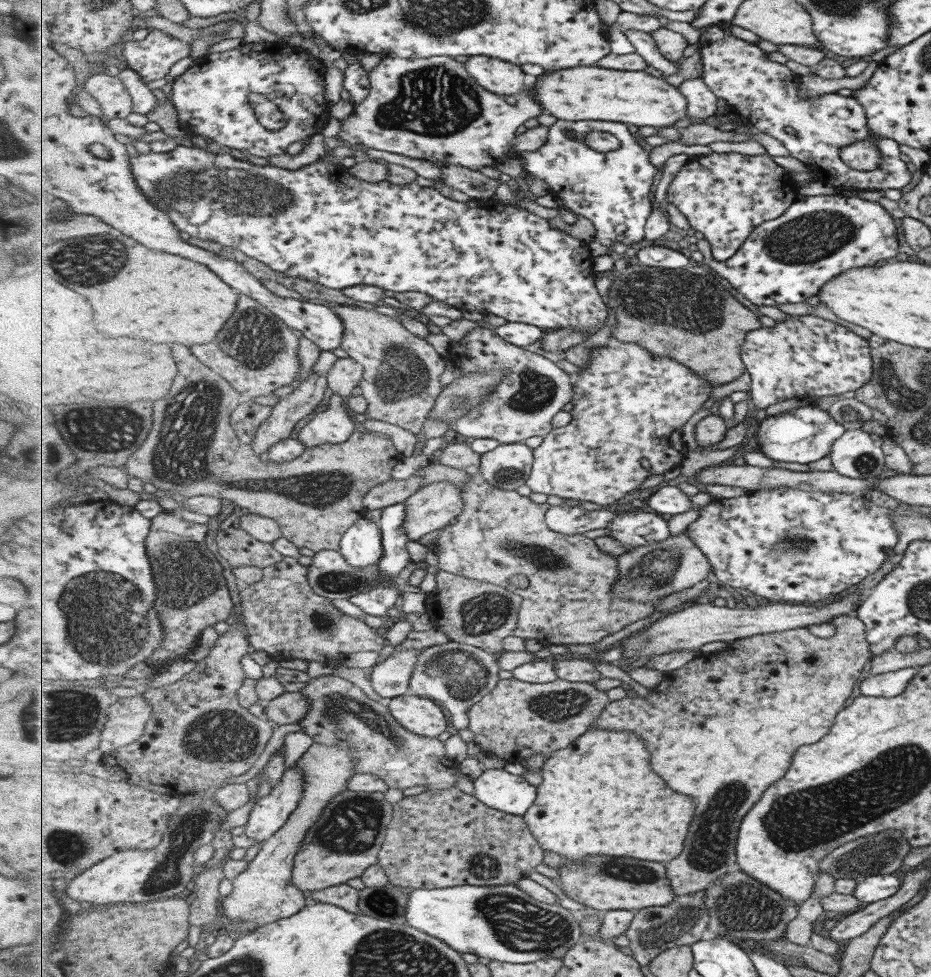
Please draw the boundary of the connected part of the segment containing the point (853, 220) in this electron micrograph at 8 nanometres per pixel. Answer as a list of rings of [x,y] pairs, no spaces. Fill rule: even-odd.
[[[799,195],[798,202],[786,214],[759,226],[735,253],[734,258],[726,262],[715,259],[712,245],[704,238],[697,243],[697,260],[725,278],[735,286],[737,292],[756,306],[799,304],[809,296],[817,295],[821,286],[847,270],[871,267],[879,260],[894,260],[899,252],[896,230],[893,218],[876,202],[839,195],[821,198]]]

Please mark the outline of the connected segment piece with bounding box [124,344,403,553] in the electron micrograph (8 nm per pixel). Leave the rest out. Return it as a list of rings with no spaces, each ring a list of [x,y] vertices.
[[[175,344],[175,348],[173,348],[173,350],[175,350],[175,360],[179,362],[179,378],[177,378],[177,382],[181,382],[183,386],[181,386],[181,384],[179,384],[179,388],[175,388],[175,386],[173,386],[173,390],[171,390],[169,398],[163,398],[163,400],[161,400],[161,406],[165,408],[165,412],[161,412],[161,408],[159,408],[159,406],[155,408],[155,426],[153,426],[153,432],[151,432],[151,436],[149,436],[147,444],[145,444],[141,450],[137,450],[135,454],[132,454],[129,457],[129,460],[124,467],[126,471],[132,477],[139,478],[144,483],[154,485],[159,491],[164,491],[166,495],[171,495],[174,498],[193,498],[194,496],[214,494],[220,499],[231,501],[243,511],[273,518],[273,520],[278,521],[281,525],[283,537],[289,541],[293,541],[293,543],[298,547],[304,546],[316,553],[324,550],[339,551],[343,535],[359,519],[363,518],[365,516],[365,512],[367,512],[365,505],[365,497],[367,496],[367,493],[369,493],[369,491],[371,491],[375,486],[382,485],[385,482],[393,480],[391,478],[391,472],[393,472],[392,468],[397,464],[397,462],[401,462],[401,459],[403,458],[403,454],[398,447],[395,446],[394,442],[388,436],[383,436],[382,434],[362,429],[362,431],[355,431],[354,435],[343,443],[329,443],[321,446],[306,447],[306,451],[299,458],[285,463],[261,460],[261,456],[257,455],[257,451],[253,449],[252,445],[247,445],[237,438],[237,432],[235,432],[235,428],[231,426],[231,412],[241,404],[244,400],[244,396],[235,389],[227,379],[223,378],[223,375],[219,375],[219,373],[211,369],[211,367],[205,366],[205,364],[203,364],[203,362],[201,362],[193,352],[191,352],[191,348],[189,348],[189,346],[185,346],[185,344]]]

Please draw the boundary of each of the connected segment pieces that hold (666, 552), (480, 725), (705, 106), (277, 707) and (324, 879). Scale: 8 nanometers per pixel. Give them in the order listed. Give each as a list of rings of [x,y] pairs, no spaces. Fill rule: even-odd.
[[[687,528],[679,535],[631,549],[618,558],[619,578],[615,582],[613,593],[623,599],[645,603],[661,599],[672,592],[681,592],[685,588],[691,588],[713,572],[711,561],[707,559],[707,555],[697,543],[693,544]]]
[[[512,677],[501,679],[491,694],[468,709],[471,723],[468,728],[474,733],[474,742],[484,753],[495,754],[505,761],[523,763],[524,759],[531,755],[542,753],[546,757],[551,757],[553,753],[574,745],[594,726],[595,720],[611,702],[606,692],[597,690],[594,683],[568,682],[560,678],[546,684],[532,684]]]
[[[701,77],[687,79],[680,84],[679,89],[683,91],[683,95],[689,101],[689,116],[703,120],[717,112],[719,98]]]
[[[286,692],[276,700],[263,704],[265,713],[263,718],[273,725],[299,723],[310,712],[312,703],[310,698],[302,692]]]
[[[347,789],[339,793],[329,802],[319,822],[307,832],[301,850],[295,856],[293,866],[293,883],[307,894],[315,890],[334,888],[338,884],[345,884],[351,878],[359,878],[365,874],[367,868],[379,863],[379,856],[386,841],[389,824],[394,818],[394,804],[385,798],[384,792],[363,792]]]

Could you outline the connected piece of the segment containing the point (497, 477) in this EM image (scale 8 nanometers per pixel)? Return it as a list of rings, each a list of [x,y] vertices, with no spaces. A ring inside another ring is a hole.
[[[524,443],[500,444],[482,454],[481,473],[496,488],[515,491],[527,485],[534,468],[534,449]]]

